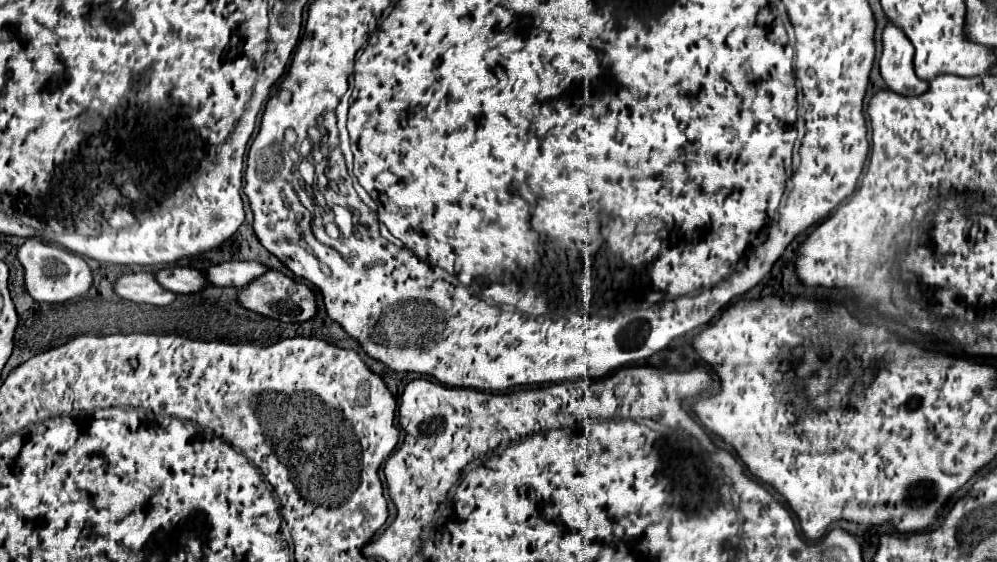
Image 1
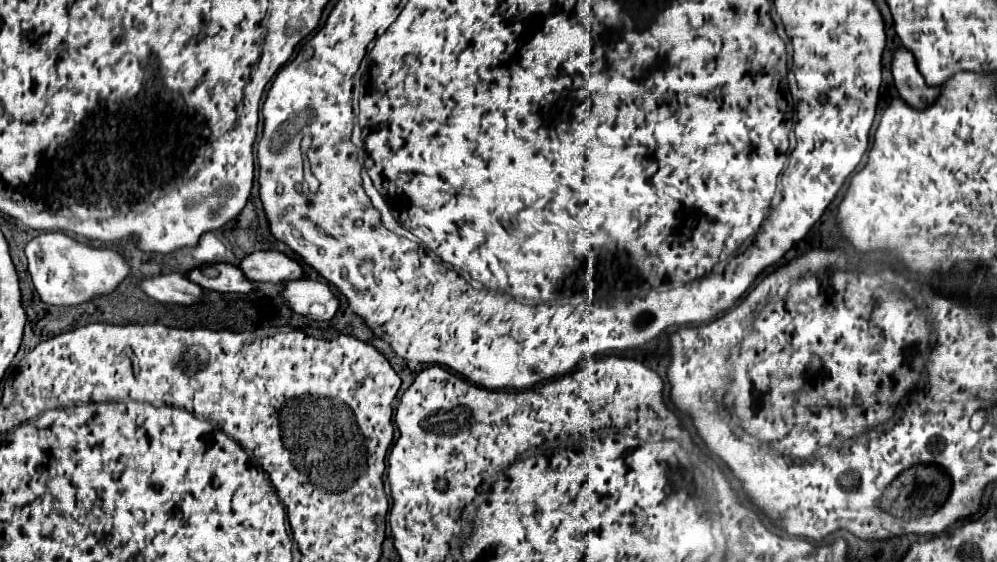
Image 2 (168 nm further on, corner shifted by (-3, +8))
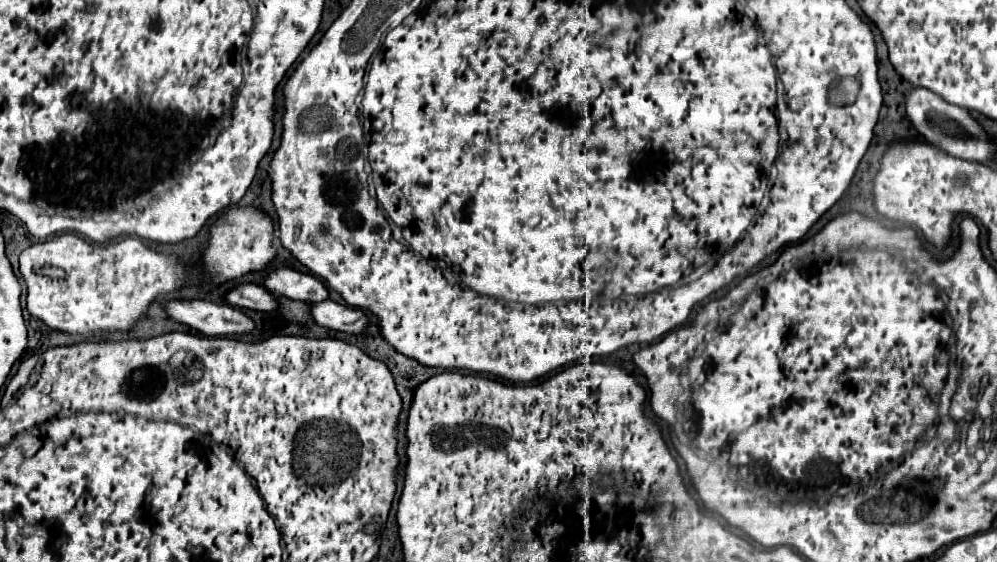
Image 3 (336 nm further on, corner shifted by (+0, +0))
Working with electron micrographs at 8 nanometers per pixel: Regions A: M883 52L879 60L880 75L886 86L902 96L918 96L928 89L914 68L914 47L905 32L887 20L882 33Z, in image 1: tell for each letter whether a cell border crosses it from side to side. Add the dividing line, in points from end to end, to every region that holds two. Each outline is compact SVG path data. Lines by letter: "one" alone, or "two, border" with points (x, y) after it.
A: one

